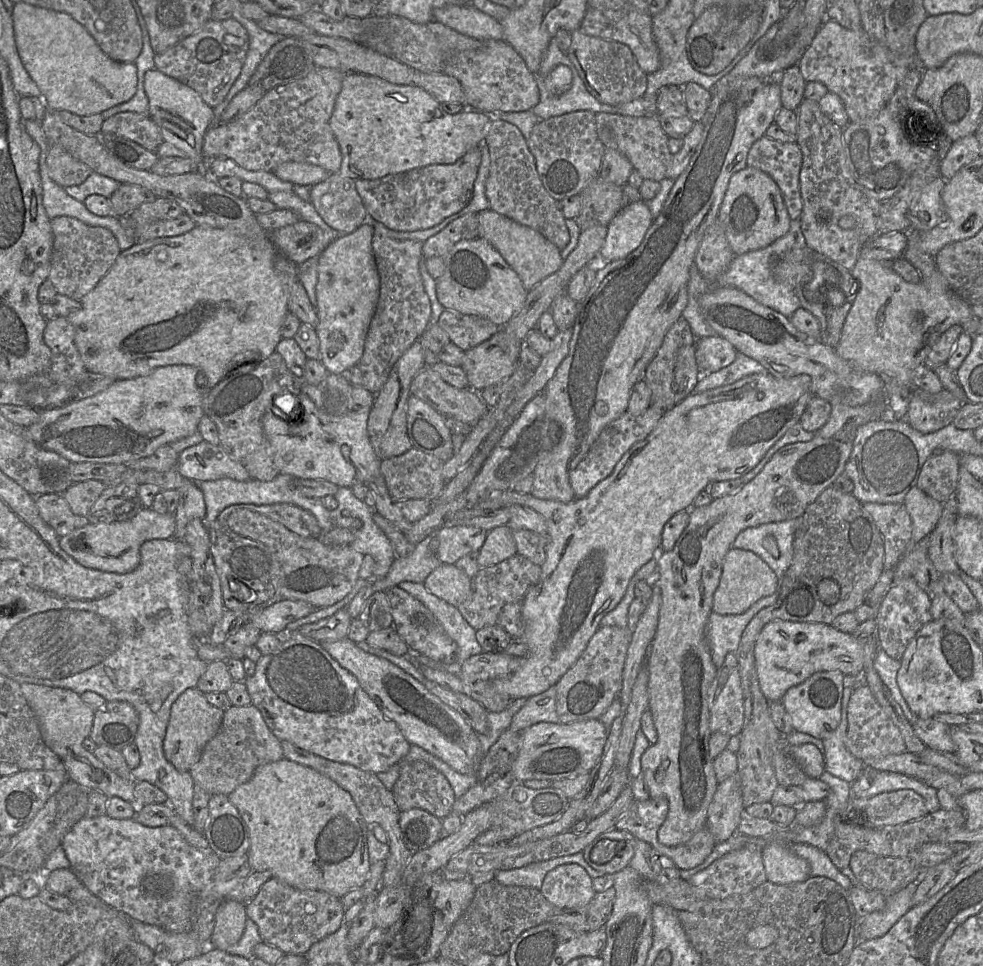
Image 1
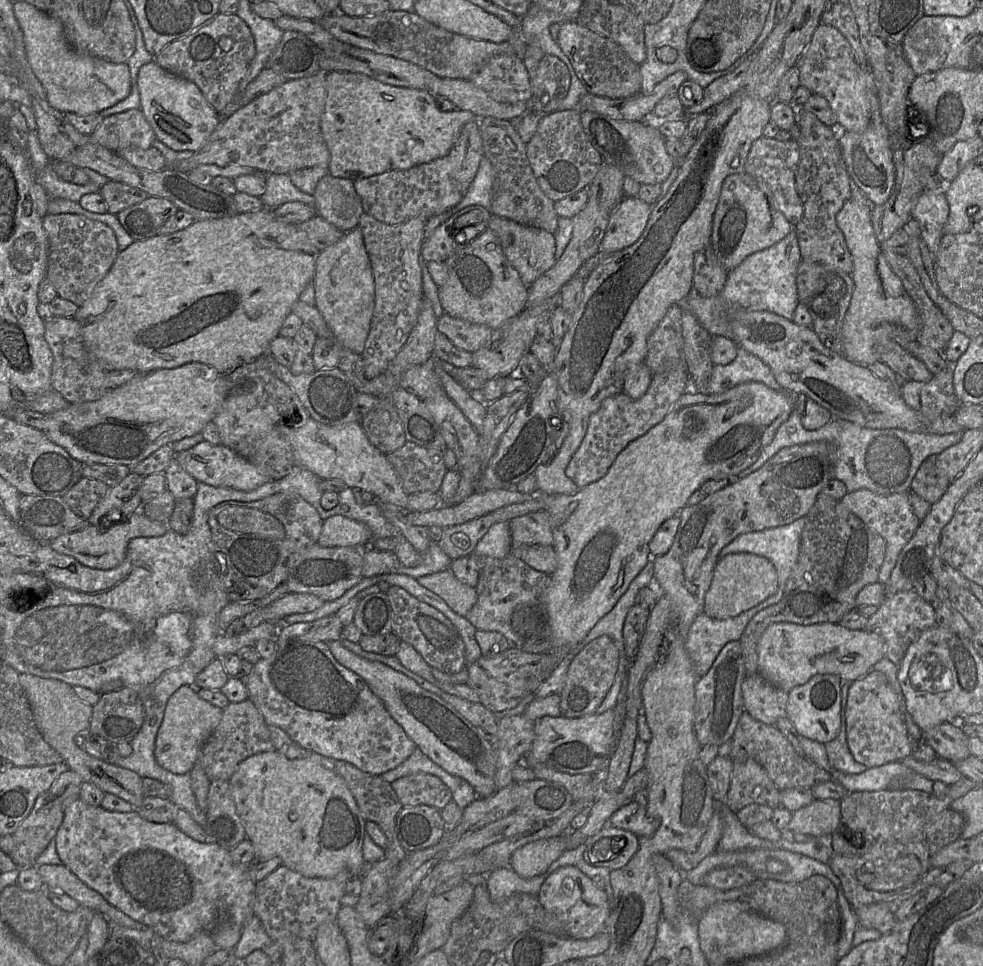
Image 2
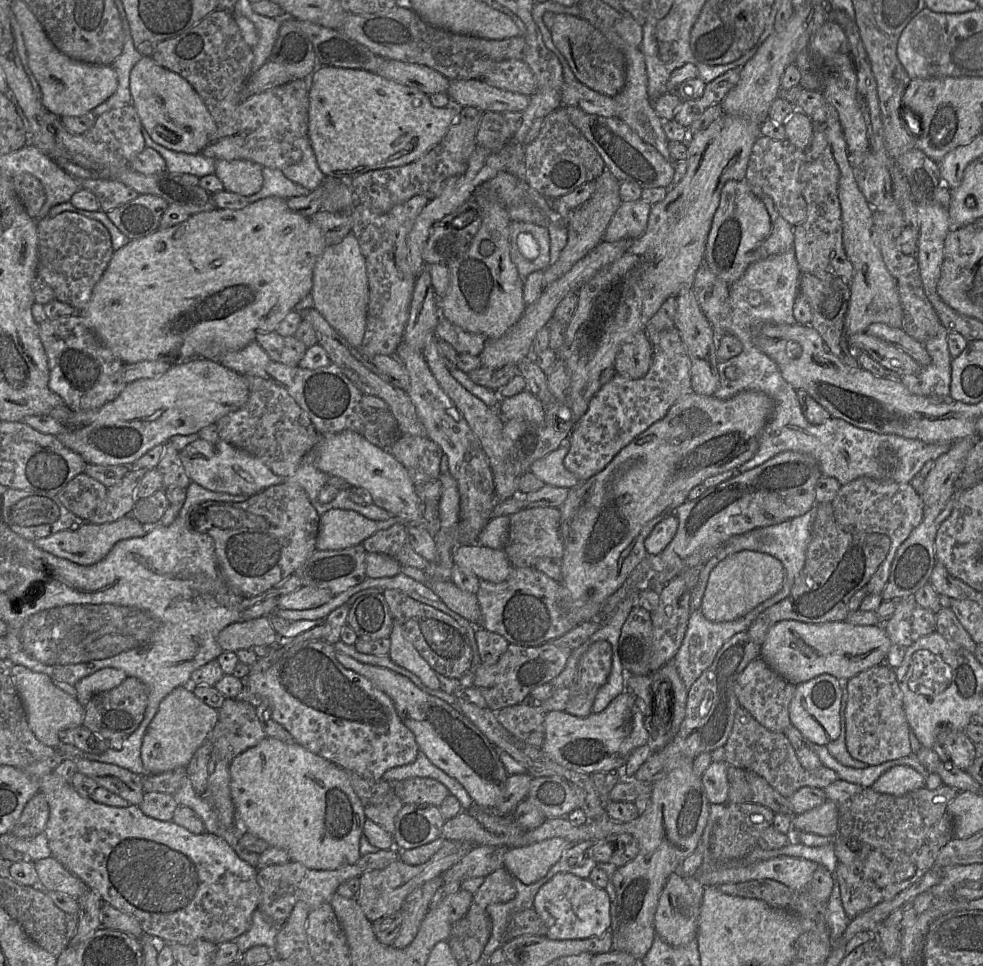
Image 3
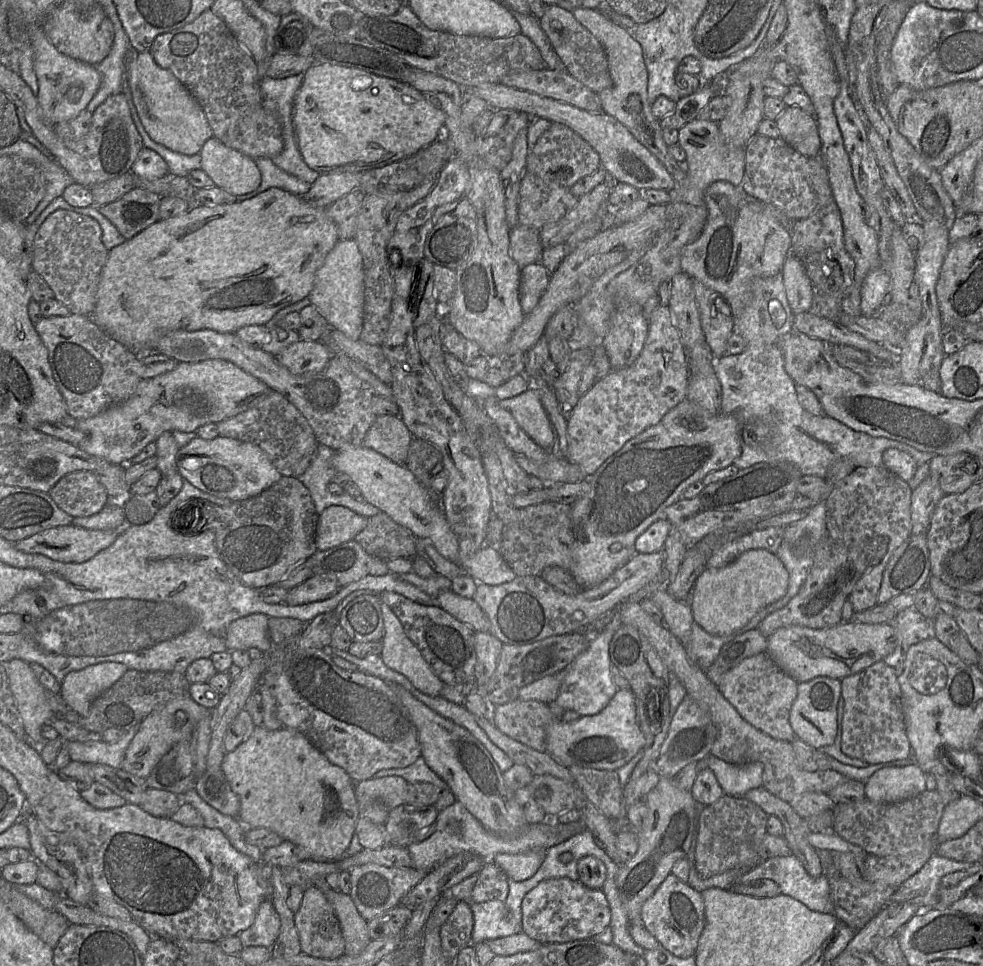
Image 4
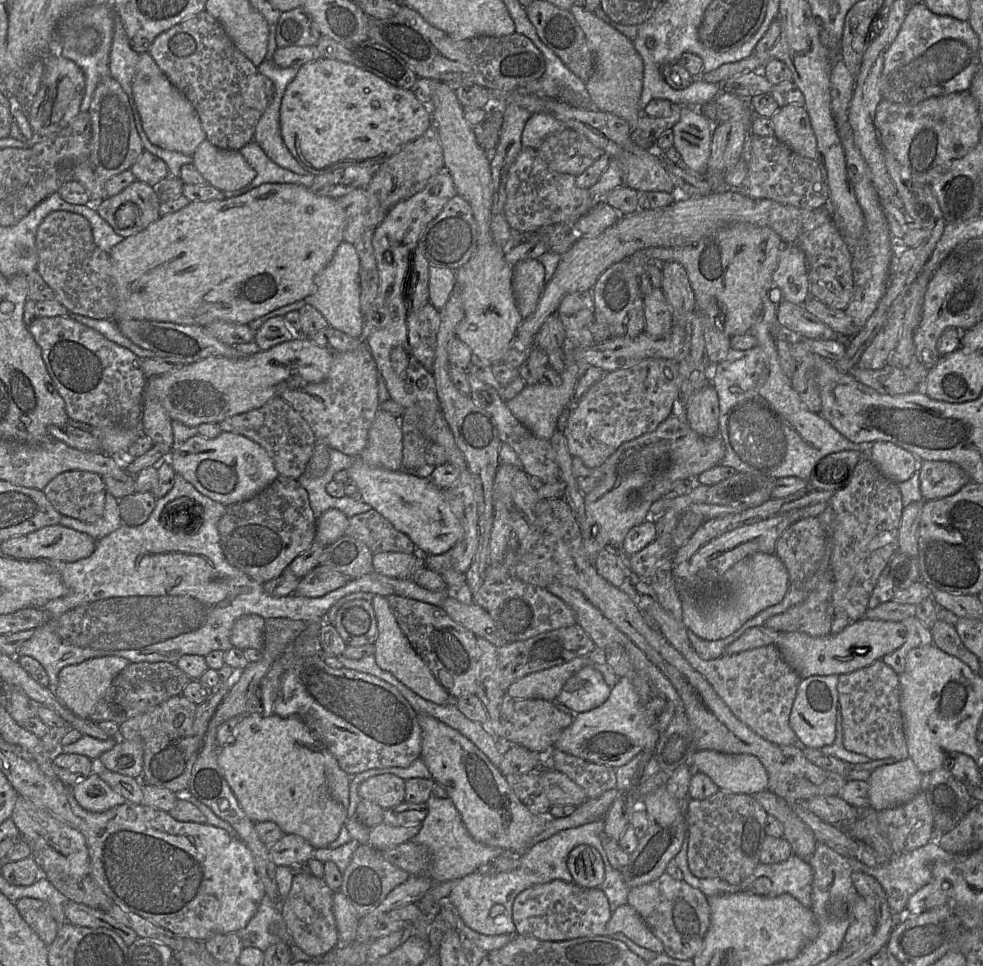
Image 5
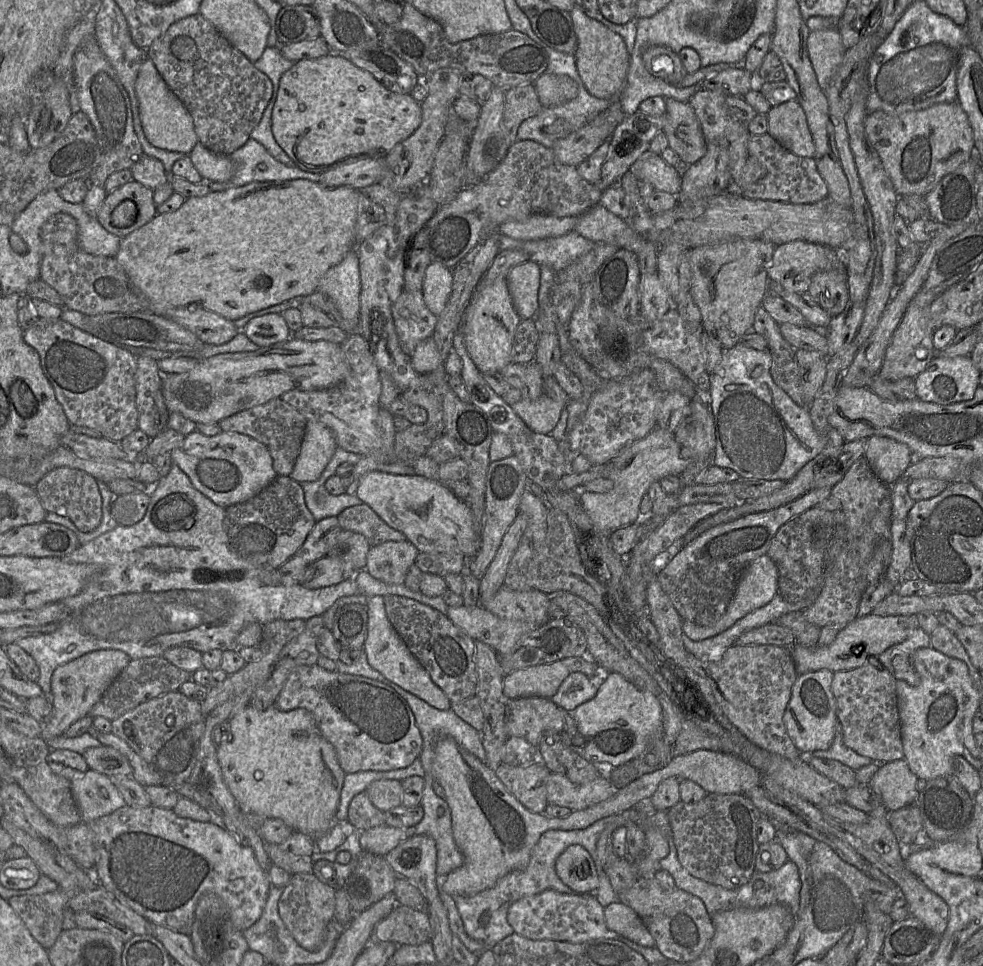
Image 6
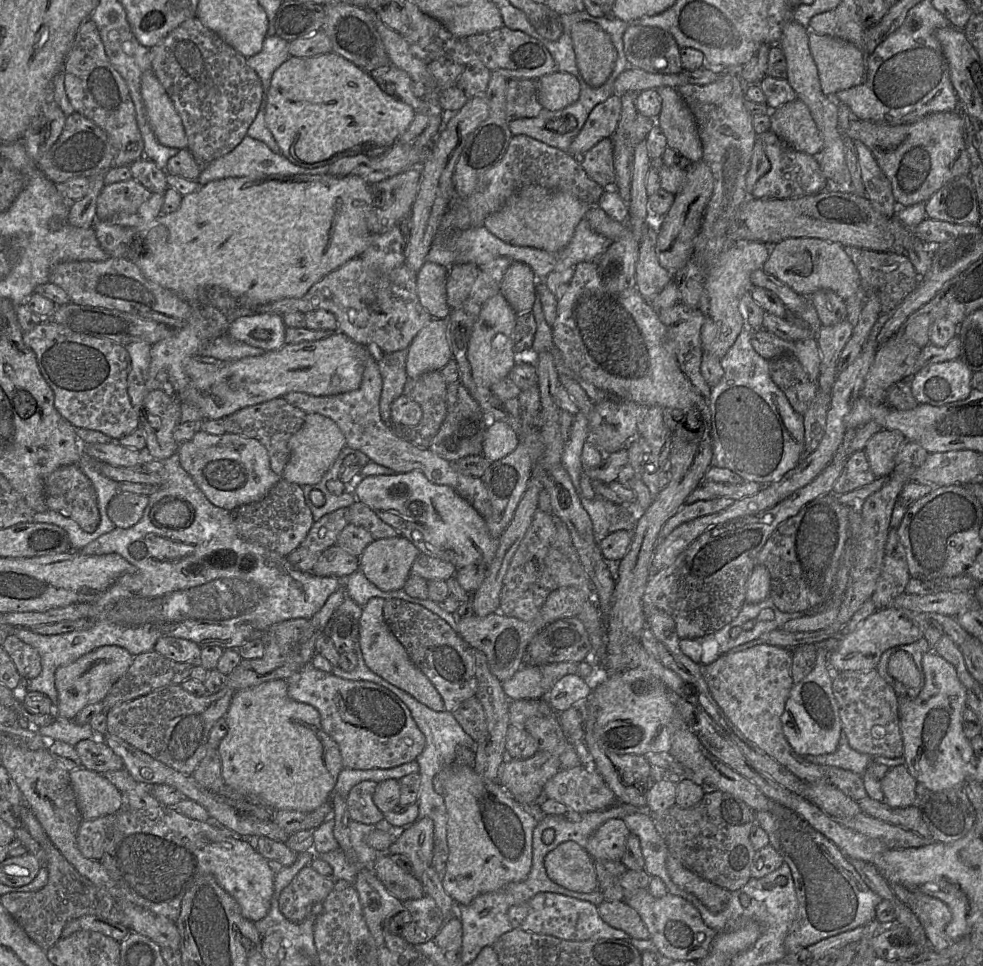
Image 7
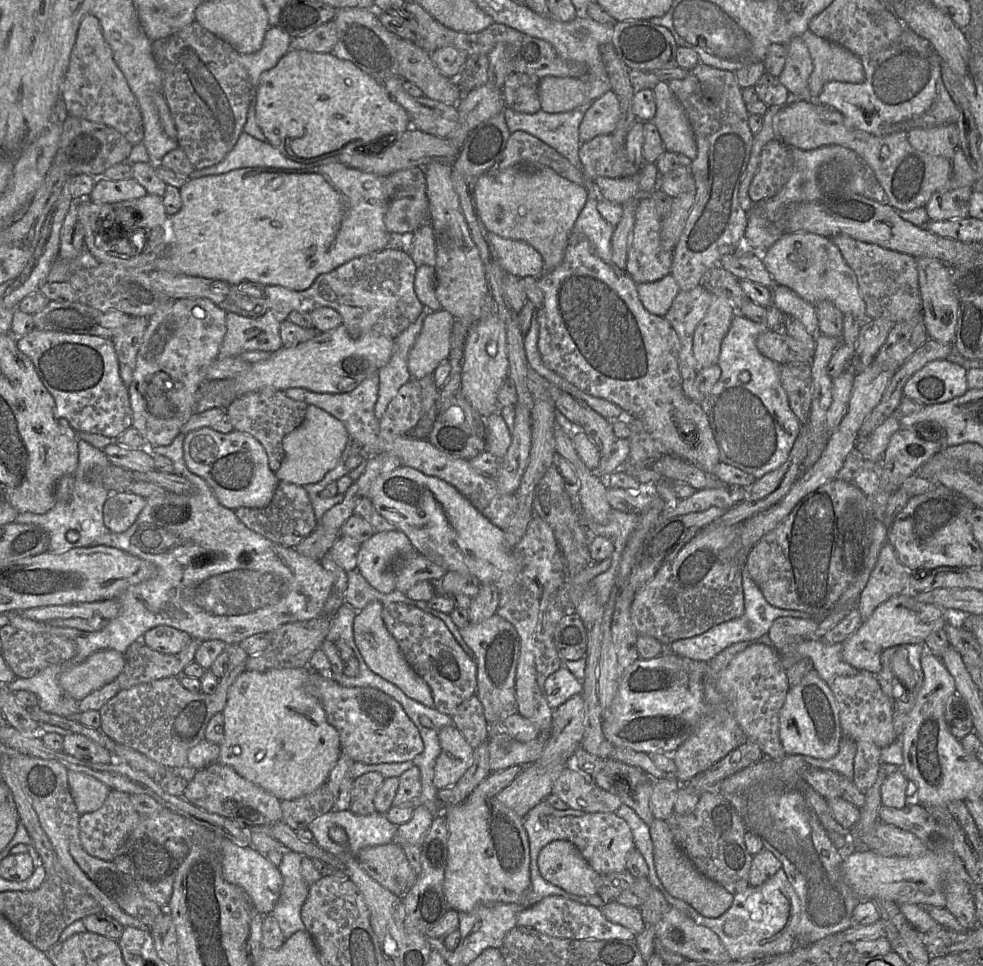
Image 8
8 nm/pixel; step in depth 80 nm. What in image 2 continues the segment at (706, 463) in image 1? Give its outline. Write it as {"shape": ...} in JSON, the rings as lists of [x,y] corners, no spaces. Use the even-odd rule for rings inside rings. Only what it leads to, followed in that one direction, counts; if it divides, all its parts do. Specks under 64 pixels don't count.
{"shape":[[[752,381],[742,383],[720,394],[703,394],[693,389],[689,389],[679,398],[679,400],[677,400],[672,405],[671,409],[661,422],[653,426],[644,435],[630,442],[618,454],[617,458],[615,459],[604,477],[587,485],[582,489],[579,489],[576,493],[572,495],[540,493],[527,494],[518,492],[515,489],[491,489],[476,491],[471,496],[467,497],[465,500],[455,506],[440,504],[439,506],[429,511],[408,512],[405,510],[405,519],[409,523],[417,526],[425,526],[427,528],[429,526],[440,526],[442,528],[446,528],[448,526],[454,526],[481,517],[487,513],[492,513],[494,510],[510,504],[525,502],[529,500],[532,496],[536,496],[537,499],[542,499],[542,510],[546,511],[549,515],[550,526],[554,539],[552,547],[554,548],[557,556],[556,569],[550,575],[550,581],[543,593],[543,604],[546,608],[549,624],[548,640],[554,646],[553,651],[549,651],[548,653],[556,654],[556,656],[565,657],[566,655],[570,654],[580,647],[592,627],[598,622],[600,618],[602,618],[614,607],[620,597],[628,589],[631,581],[637,576],[637,574],[651,559],[652,555],[649,550],[649,542],[651,541],[661,524],[668,518],[674,515],[678,515],[680,510],[687,505],[688,498],[691,496],[691,494],[699,489],[704,482],[712,479],[725,478],[730,475],[737,475],[741,471],[755,463],[763,449],[772,441],[778,428],[783,422],[785,422],[789,418],[793,410],[793,396],[783,390],[777,391],[769,388],[761,382]]]}

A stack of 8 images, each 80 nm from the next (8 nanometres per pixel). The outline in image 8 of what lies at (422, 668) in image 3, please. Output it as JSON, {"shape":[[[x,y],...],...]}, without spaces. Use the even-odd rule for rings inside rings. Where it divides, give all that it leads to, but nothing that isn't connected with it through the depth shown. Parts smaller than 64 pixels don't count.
{"shape":[[[371,601],[362,610],[357,611],[353,622],[354,640],[365,663],[371,671],[396,685],[406,696],[433,708],[434,700],[429,685],[406,661],[397,641],[384,624],[381,615],[382,609],[383,604],[380,601]]]}

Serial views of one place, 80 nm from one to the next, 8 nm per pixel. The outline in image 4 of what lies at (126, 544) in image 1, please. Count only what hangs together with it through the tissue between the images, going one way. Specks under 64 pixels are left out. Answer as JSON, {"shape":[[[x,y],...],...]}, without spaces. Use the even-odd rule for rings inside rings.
{"shape":[[[127,522],[113,529],[86,529],[74,525],[57,526],[46,529],[14,543],[17,550],[29,554],[41,554],[64,563],[82,563],[109,547],[129,526]]]}

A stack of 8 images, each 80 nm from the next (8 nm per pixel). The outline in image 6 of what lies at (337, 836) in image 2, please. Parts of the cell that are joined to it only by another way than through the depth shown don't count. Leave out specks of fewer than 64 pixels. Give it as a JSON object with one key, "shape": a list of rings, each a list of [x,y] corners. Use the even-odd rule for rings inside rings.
{"shape":[[[274,704],[265,710],[258,710],[248,705],[228,722],[231,736],[217,747],[217,758],[224,781],[240,809],[260,820],[279,818],[294,832],[314,839],[327,833],[336,823],[346,773],[339,764],[334,746],[321,734],[313,715],[304,708],[282,711]]]}

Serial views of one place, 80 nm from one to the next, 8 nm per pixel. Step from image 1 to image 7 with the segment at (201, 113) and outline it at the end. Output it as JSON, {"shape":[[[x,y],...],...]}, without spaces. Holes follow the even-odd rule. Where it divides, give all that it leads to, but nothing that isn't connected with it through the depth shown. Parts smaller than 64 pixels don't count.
{"shape":[[[152,68],[141,75],[141,95],[157,141],[167,147],[187,149],[182,120]]]}

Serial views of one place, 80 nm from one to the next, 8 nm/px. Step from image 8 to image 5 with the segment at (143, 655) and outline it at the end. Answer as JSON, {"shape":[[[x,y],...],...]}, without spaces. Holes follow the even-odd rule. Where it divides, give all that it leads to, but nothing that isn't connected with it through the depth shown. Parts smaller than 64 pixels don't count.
{"shape":[[[139,662],[129,663],[113,680],[104,696],[93,708],[89,720],[95,723],[111,721],[120,725],[125,721],[141,715],[151,708],[161,704],[171,697],[182,695],[183,689],[191,681],[189,676],[179,669],[175,664],[169,662]]]}

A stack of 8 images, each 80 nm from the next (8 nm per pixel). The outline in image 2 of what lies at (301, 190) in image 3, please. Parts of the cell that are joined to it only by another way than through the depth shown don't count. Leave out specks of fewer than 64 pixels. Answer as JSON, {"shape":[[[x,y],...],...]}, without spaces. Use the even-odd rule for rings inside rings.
{"shape":[[[265,173],[265,175],[266,189],[260,199],[266,208],[277,208],[293,201],[315,206],[314,197],[299,190],[291,182],[288,174]]]}

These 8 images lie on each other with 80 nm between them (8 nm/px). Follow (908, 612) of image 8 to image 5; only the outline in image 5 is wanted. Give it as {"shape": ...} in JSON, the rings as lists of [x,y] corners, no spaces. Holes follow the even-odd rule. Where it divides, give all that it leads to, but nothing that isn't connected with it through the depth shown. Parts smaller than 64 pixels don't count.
{"shape":[[[862,617],[835,635],[813,637],[802,632],[780,632],[775,645],[802,679],[814,675],[839,676],[865,668],[901,647],[906,635],[907,631],[902,622]]]}

